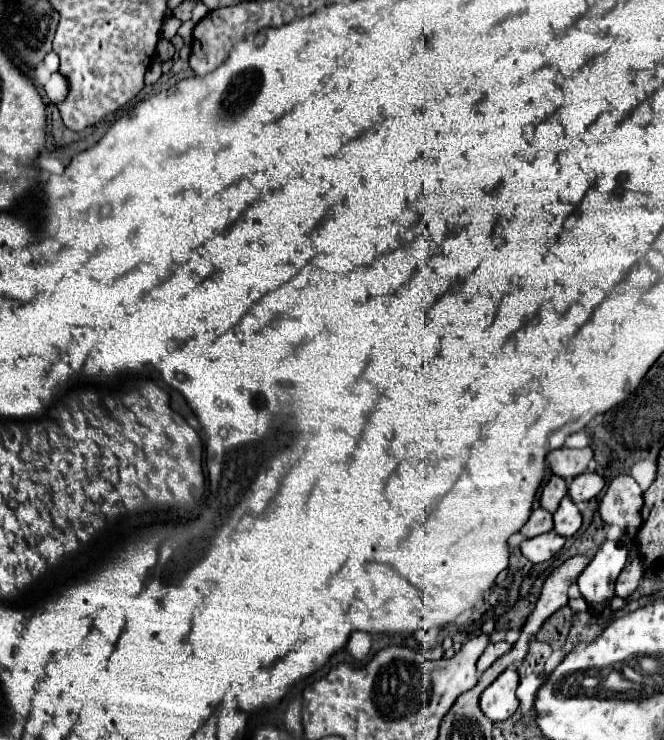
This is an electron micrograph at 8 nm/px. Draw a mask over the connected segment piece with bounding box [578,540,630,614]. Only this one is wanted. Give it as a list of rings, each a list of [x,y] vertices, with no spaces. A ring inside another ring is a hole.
[[[604,540],[592,562],[578,576],[578,588],[590,602],[592,612],[600,614],[606,610],[606,602],[614,598],[614,584],[626,566],[628,546],[618,540]]]

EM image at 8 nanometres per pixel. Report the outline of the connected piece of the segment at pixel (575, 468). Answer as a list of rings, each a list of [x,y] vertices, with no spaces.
[[[558,448],[548,454],[548,462],[550,462],[552,472],[564,480],[584,474],[588,470],[588,464],[592,458],[594,458],[594,452],[590,448],[584,448],[584,450]]]

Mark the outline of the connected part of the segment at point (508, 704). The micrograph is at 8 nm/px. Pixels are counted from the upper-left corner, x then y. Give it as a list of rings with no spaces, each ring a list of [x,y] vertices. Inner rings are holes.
[[[506,668],[484,692],[480,698],[480,708],[482,712],[492,720],[508,720],[516,710],[518,710],[518,672],[514,668]]]

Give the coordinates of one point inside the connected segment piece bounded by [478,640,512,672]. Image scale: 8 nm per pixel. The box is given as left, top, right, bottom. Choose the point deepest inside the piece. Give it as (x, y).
(494, 651)

